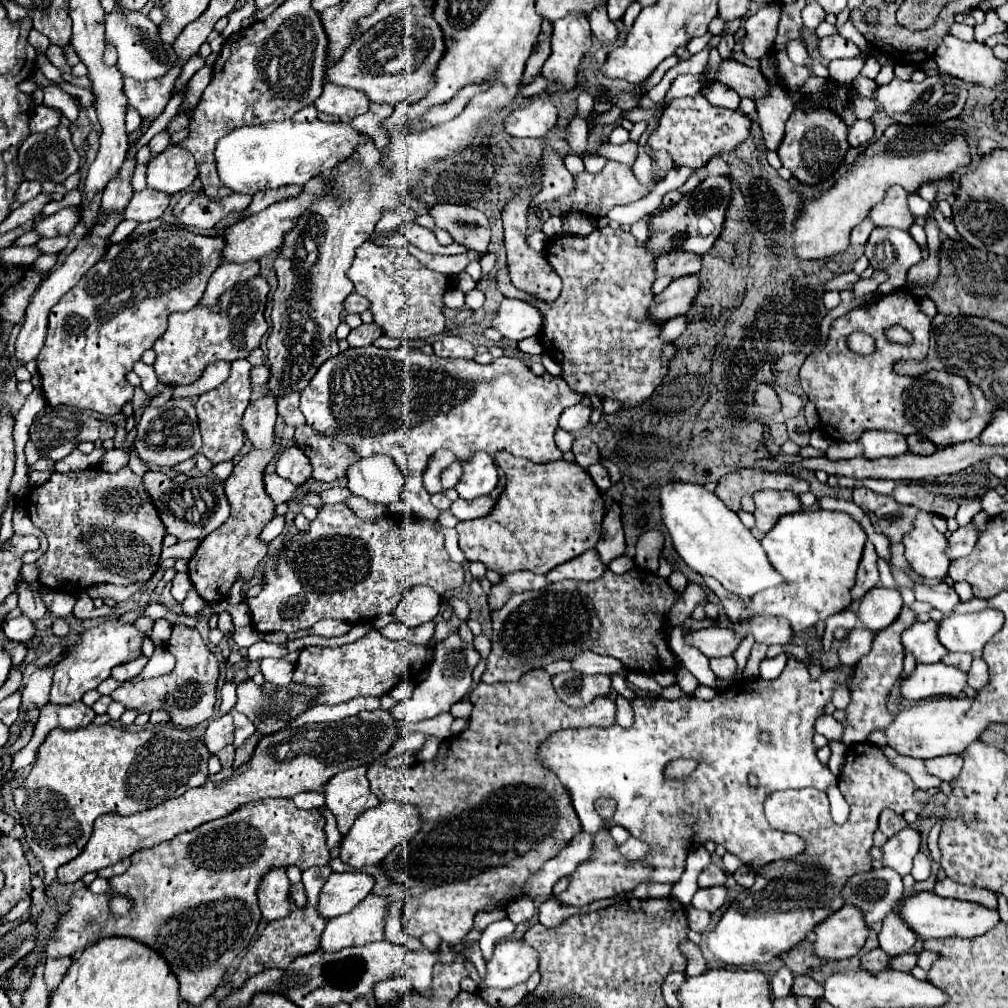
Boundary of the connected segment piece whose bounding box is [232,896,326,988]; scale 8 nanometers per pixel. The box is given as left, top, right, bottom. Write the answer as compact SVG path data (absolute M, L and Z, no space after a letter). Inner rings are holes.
M288 896L288 898L290 898L292 912L290 912L286 918L272 920L272 922L264 928L264 932L256 938L256 942L248 948L246 956L242 958L238 970L236 970L234 976L232 976L232 986L234 986L234 988L240 988L252 974L258 974L258 972L268 970L268 968L286 968L294 958L304 956L304 954L312 954L312 952L318 950L318 940L320 940L320 934L322 934L326 922L324 922L322 918L318 918L314 906L298 908L298 906L294 906L292 896ZM280 946L284 946L284 958L282 958L282 960L274 960L274 952L280 950Z

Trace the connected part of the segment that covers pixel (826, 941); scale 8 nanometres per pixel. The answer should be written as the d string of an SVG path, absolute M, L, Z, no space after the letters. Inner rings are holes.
M842 906L836 914L830 914L812 932L814 956L822 960L852 958L860 952L868 936L862 912L856 906Z

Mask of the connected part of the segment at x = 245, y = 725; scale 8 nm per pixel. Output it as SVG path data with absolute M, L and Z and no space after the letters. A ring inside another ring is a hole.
M230 710L230 714L234 716L234 726L236 726L236 730L234 730L234 746L238 748L250 734L256 732L256 726L244 714L240 714L236 710Z

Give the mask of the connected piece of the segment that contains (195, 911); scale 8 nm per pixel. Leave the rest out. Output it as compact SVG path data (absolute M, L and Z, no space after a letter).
M268 798L264 802L246 804L234 814L202 824L196 830L178 834L172 840L162 842L150 850L138 850L130 856L130 860L130 868L122 876L110 878L110 882L118 894L128 894L130 898L134 898L134 912L128 912L122 918L114 918L104 896L96 896L88 888L76 890L68 898L68 912L58 920L52 936L46 942L48 958L74 958L86 946L106 936L132 938L152 948L168 962L180 984L180 998L190 1006L198 1006L216 990L226 968L250 944L258 928L258 922L262 918L256 900L260 878L272 868L290 864L298 866L300 870L306 870L310 866L324 866L330 860L330 852L326 848L324 818L318 810L298 810L292 800Z

